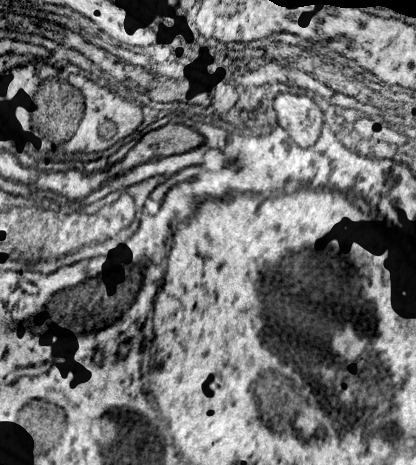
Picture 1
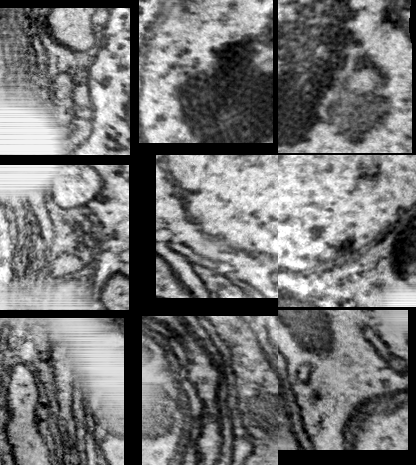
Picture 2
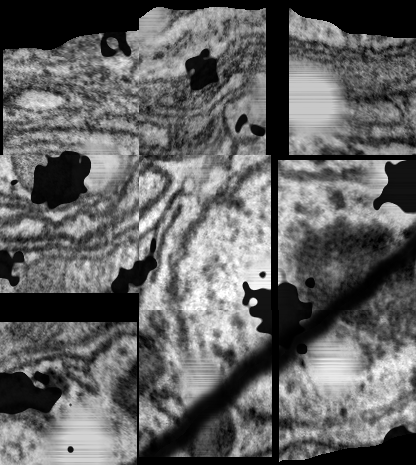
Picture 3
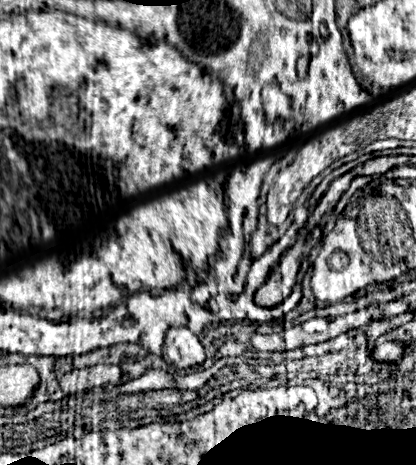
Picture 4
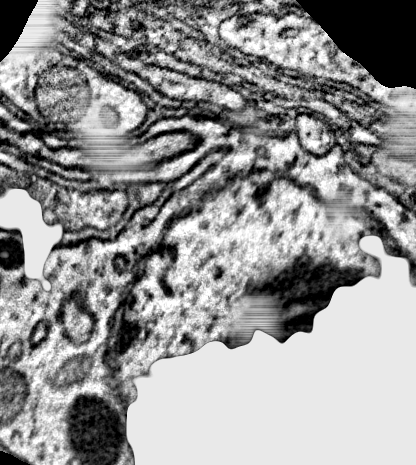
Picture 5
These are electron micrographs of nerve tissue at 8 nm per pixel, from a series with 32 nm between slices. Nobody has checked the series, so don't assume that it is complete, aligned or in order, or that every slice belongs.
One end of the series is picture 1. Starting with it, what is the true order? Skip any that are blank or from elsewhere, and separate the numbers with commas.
1, 2, 3, 4, 5

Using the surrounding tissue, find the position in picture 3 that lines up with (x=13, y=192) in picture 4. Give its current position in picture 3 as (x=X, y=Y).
(x=390, y=306)

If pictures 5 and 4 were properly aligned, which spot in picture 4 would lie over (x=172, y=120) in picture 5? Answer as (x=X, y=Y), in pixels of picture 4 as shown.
(x=292, y=307)

